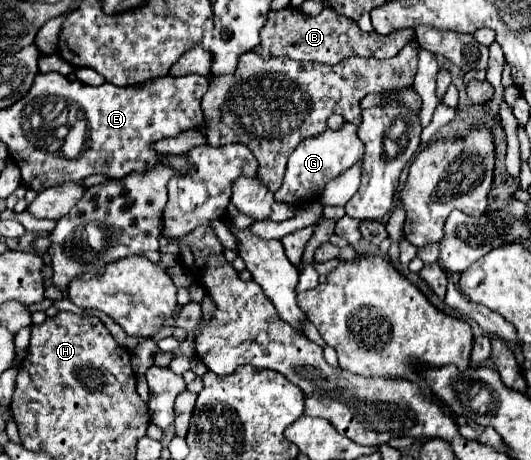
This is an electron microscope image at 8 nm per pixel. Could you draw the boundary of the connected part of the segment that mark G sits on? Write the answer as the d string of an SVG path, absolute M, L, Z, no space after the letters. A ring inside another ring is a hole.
M348 122L338 132L326 130L324 134L320 134L316 138L308 138L308 140L300 142L300 146L292 152L292 156L288 160L288 168L286 168L282 186L274 192L276 202L286 202L286 204L298 206L308 200L320 198L320 194L324 192L324 186L332 178L340 176L344 170L354 166L362 158L362 154L364 154L364 146L356 136L356 128L348 126Z

